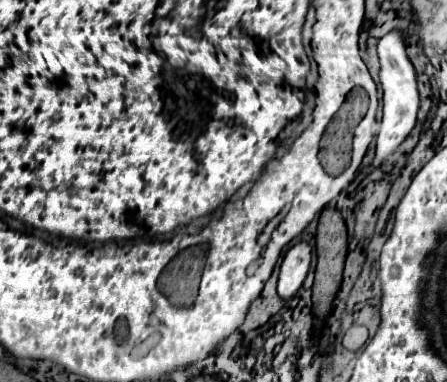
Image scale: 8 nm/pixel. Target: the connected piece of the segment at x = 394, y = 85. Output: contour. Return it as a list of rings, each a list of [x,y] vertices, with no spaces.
[[[392,31],[380,39],[378,57],[380,57],[380,83],[383,89],[383,117],[376,141],[376,159],[386,159],[400,147],[400,143],[408,137],[408,133],[416,125],[420,97],[416,89],[416,71],[406,55],[406,47],[400,31]]]

